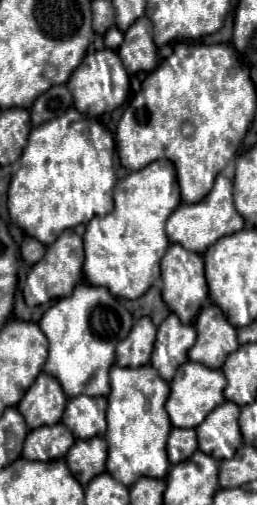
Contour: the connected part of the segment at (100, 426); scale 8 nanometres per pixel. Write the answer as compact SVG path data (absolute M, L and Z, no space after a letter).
M88 395L74 397L66 405L62 423L72 431L76 439L102 437L106 429L104 421L106 407L108 407L106 397L88 397Z

